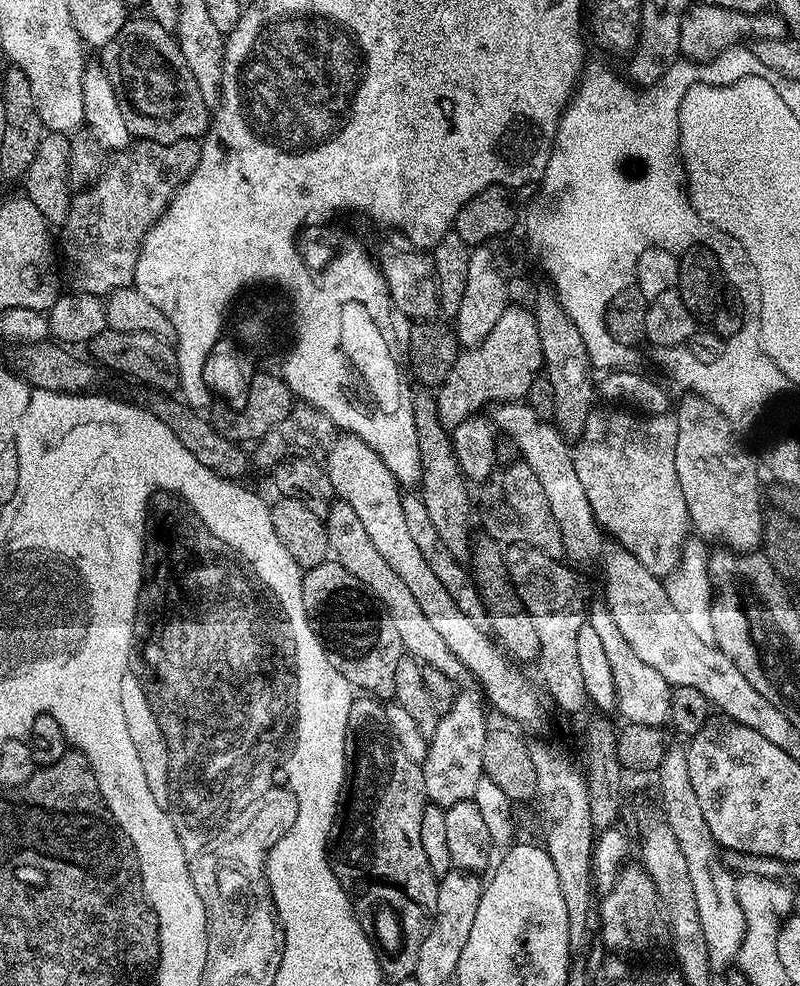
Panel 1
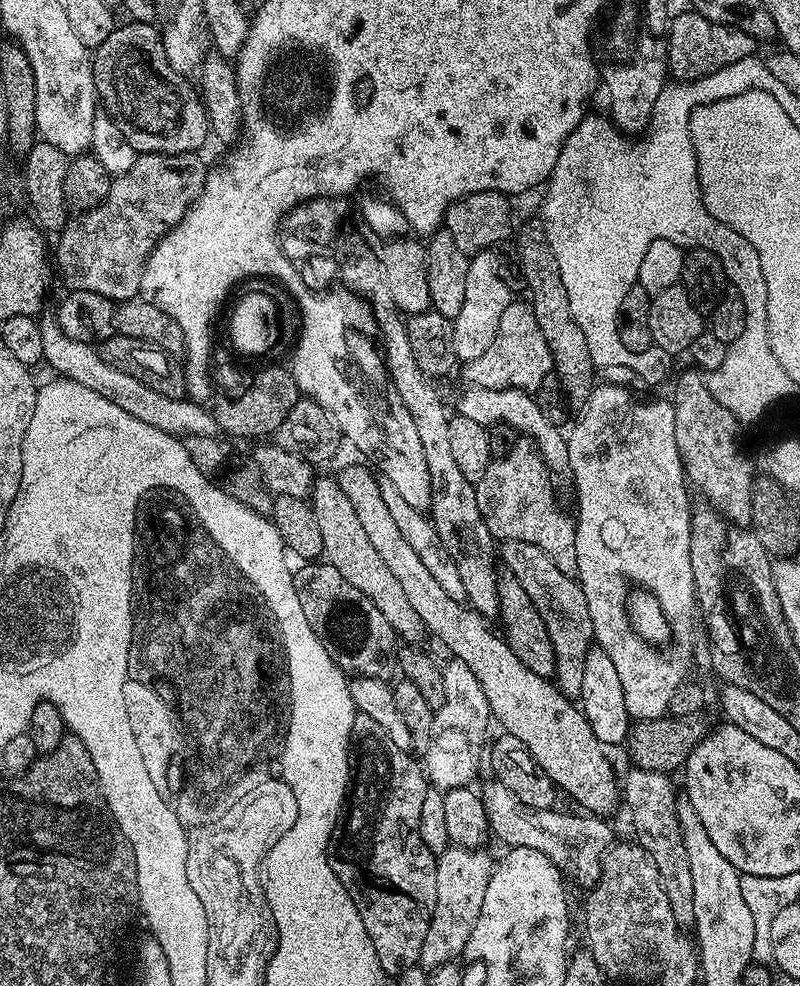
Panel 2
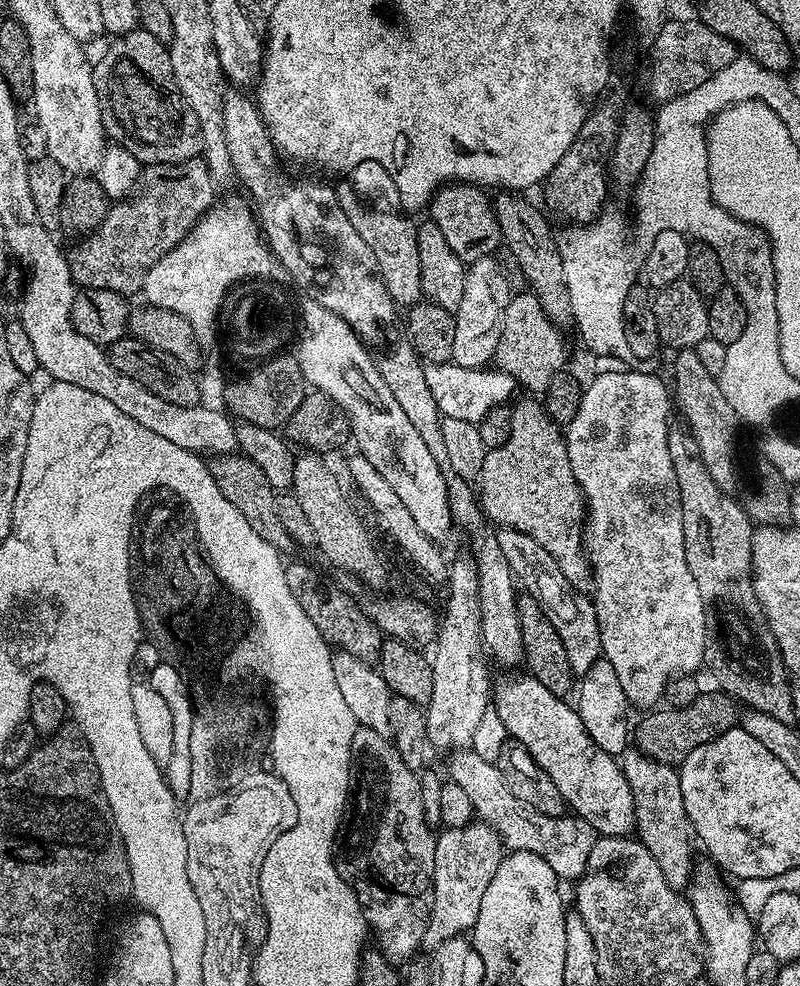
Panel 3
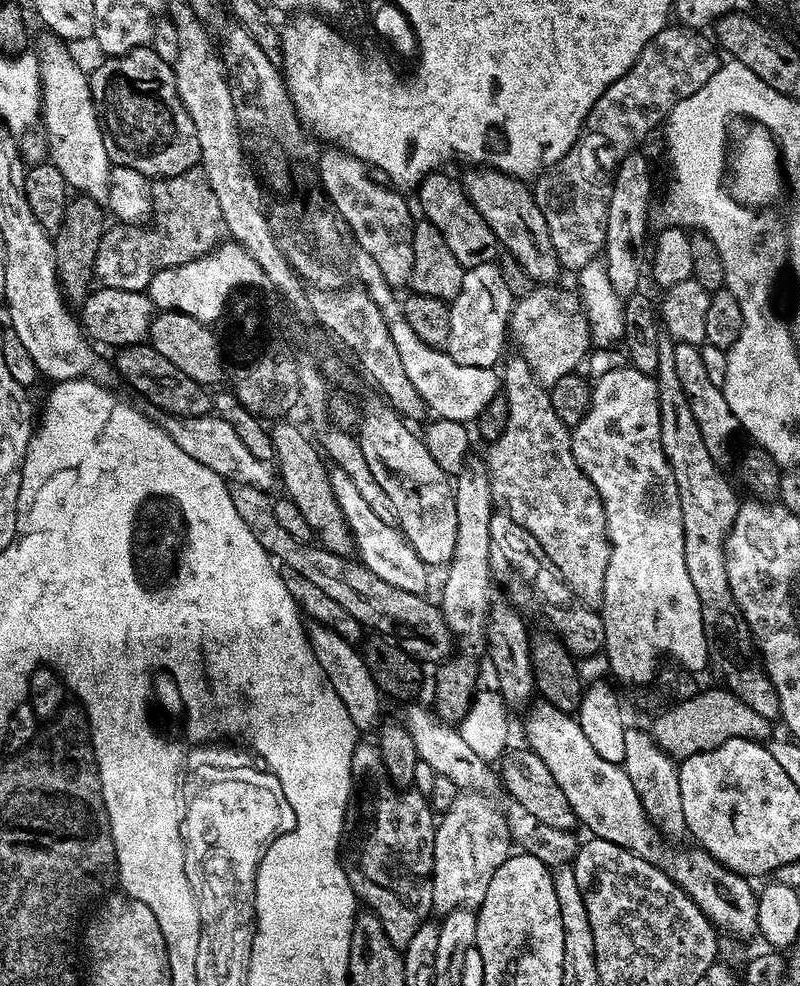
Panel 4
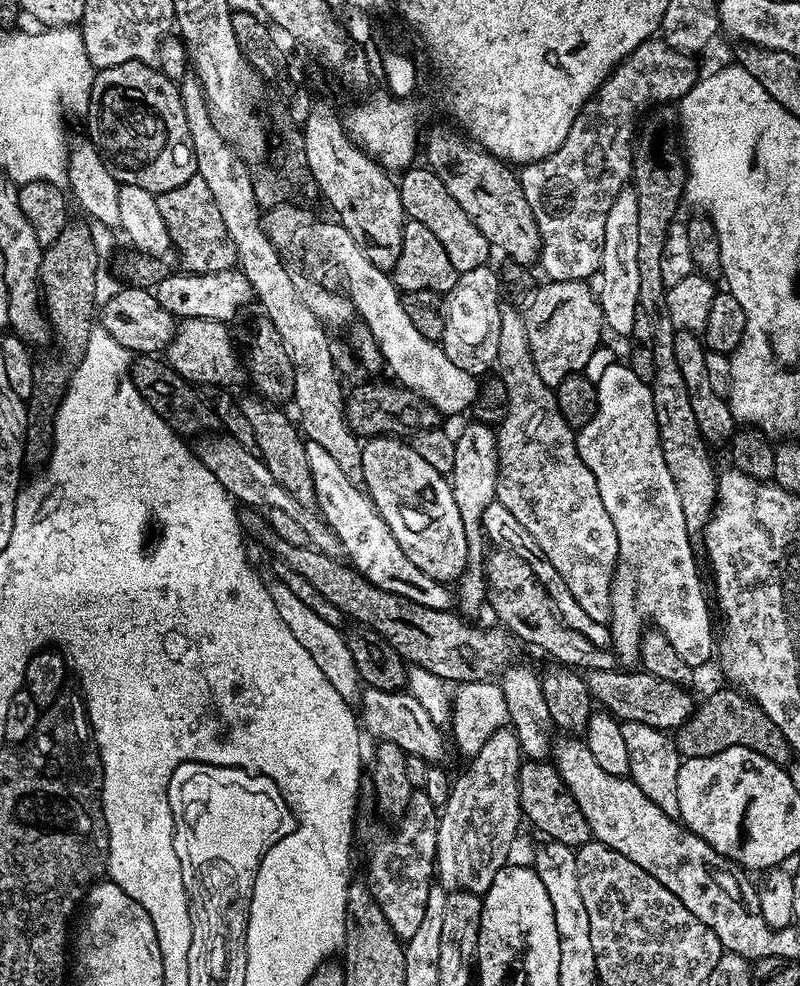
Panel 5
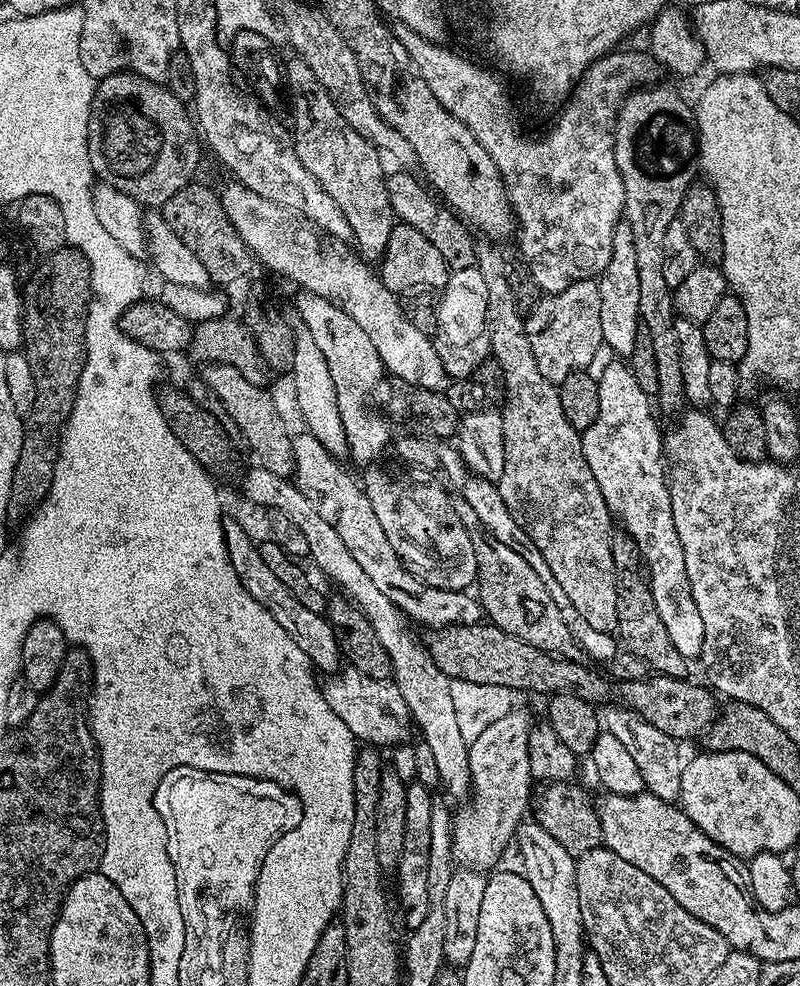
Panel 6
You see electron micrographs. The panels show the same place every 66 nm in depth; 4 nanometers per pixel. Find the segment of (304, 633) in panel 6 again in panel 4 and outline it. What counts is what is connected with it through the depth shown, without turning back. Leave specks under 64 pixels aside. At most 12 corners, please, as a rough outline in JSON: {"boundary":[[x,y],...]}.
{"boundary":[[307,629],[334,694],[361,732],[377,727],[382,693],[361,649]]}

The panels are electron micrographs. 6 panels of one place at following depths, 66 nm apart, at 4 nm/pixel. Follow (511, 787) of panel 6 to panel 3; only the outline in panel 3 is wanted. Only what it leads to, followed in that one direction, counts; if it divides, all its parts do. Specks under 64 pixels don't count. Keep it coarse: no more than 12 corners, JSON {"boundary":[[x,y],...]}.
{"boundary":[[489,824],[434,846],[428,950],[471,933],[506,855]]}

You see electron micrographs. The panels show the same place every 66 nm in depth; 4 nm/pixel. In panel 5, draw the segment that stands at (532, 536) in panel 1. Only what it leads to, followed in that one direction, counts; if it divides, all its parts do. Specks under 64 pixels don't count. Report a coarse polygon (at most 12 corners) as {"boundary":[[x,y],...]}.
{"boundary":[[501,307],[496,500],[574,602],[612,619],[618,534]]}

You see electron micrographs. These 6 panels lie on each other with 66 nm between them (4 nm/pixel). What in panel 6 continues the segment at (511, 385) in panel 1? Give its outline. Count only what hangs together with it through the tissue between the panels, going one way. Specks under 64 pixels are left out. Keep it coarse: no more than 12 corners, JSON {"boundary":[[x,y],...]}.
{"boundary":[[595,279],[545,295],[524,329],[555,385],[604,343]]}

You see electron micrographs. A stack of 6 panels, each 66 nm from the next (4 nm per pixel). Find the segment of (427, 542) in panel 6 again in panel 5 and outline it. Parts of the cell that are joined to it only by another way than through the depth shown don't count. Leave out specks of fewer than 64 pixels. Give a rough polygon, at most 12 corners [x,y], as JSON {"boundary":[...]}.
{"boundary":[[407,439],[363,441],[363,487],[410,562],[468,568],[449,477]]}

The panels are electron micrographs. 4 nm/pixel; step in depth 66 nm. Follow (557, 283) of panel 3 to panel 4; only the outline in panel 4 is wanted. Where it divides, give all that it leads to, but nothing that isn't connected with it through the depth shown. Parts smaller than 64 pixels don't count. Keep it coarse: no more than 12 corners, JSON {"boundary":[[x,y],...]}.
{"boundary":[[487,166],[464,193],[537,285],[562,269],[523,179]]}

